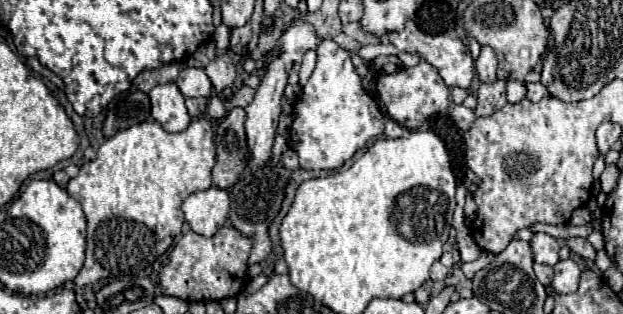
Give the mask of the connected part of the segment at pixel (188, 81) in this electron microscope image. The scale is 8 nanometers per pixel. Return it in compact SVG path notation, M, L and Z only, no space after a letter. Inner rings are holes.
M203 68L181 70L175 84L185 98L189 98L189 96L205 96L207 98L213 90L213 84L211 84L211 80L209 80L209 76L205 74Z

